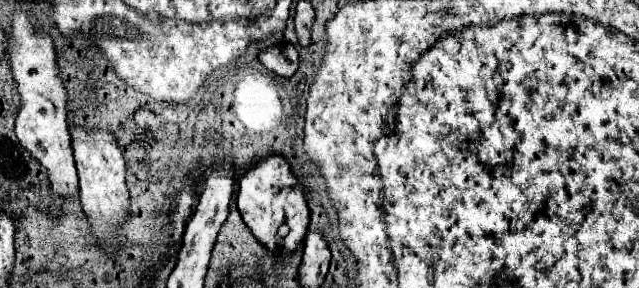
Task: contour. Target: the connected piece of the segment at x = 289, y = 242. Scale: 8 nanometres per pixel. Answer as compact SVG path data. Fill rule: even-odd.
M268 156L254 164L240 180L238 210L250 228L252 236L270 252L296 252L304 246L304 236L308 230L308 206L304 198L302 182L292 174L290 164L282 156ZM286 224L288 234L280 236L278 228Z

